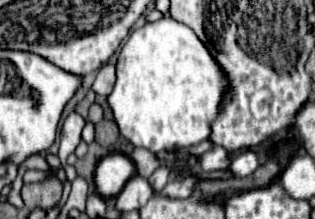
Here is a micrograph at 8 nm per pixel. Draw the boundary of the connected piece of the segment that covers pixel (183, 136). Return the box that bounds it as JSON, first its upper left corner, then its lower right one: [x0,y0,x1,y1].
[108,16,230,154]

